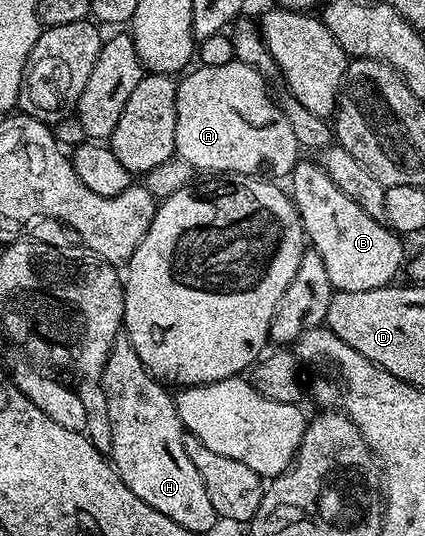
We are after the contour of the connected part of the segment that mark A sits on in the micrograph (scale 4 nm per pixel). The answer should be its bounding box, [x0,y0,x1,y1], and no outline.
[176,60,299,176]

